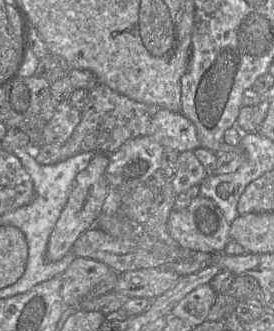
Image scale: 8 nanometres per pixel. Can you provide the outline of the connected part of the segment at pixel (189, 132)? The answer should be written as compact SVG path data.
M165 108L156 110L147 136L161 144L165 150L179 153L194 151L200 147L195 125L182 112Z

